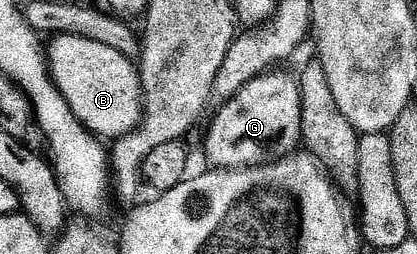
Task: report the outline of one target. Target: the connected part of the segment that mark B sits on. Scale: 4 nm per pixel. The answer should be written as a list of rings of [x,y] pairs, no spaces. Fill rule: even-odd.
[[[56,35],[50,42],[45,58],[51,82],[92,135],[114,141],[139,126],[143,118],[143,84],[139,82],[138,66],[128,56],[80,35]]]

